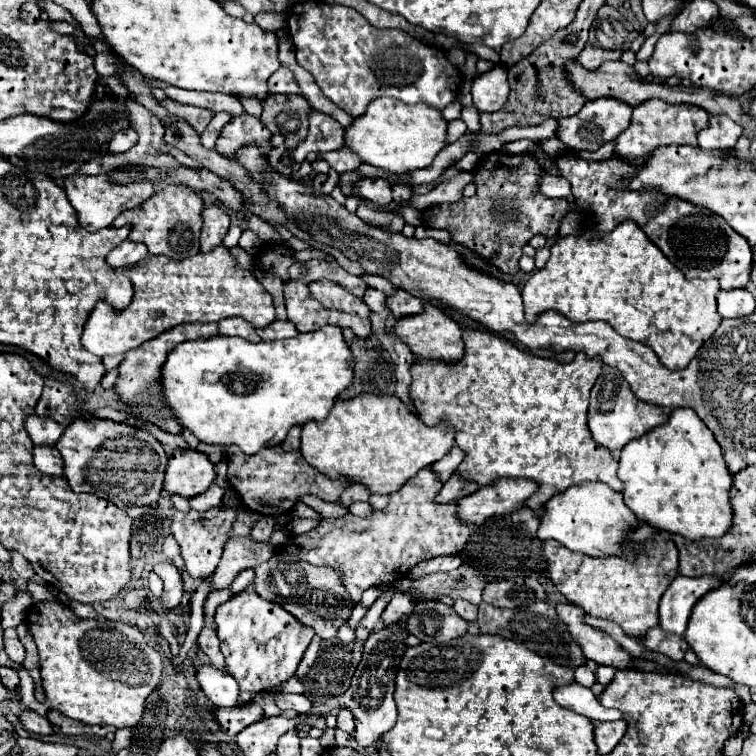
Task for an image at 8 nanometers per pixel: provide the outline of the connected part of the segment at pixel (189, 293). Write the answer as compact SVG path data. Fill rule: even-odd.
M223 244L207 254L199 252L185 260L169 260L163 256L149 256L135 266L121 268L121 274L125 274L133 282L135 294L133 294L131 304L123 312L115 312L105 302L99 302L89 316L85 330L83 330L83 338L81 338L83 346L91 354L97 354L101 358L125 354L125 352L141 346L143 342L157 338L165 330L171 330L171 328L175 328L179 324L187 324L187 322L219 322L223 318L239 316L239 318L245 318L247 322L251 322L255 328L263 328L277 320L273 296L259 284L259 280L255 278L255 274L251 270L243 270L237 264L237 260L231 256L231 252Z

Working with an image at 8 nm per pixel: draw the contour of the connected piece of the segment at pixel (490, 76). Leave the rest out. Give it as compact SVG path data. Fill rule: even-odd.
M495 66L493 70L477 76L471 86L473 104L479 112L497 112L505 106L509 96L507 70L503 66Z

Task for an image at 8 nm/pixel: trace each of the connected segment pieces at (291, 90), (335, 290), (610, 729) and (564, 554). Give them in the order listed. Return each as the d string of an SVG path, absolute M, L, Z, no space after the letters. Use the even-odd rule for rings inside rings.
M279 68L269 78L269 92L271 94L301 94L299 86L295 82L295 76L289 68Z
M331 280L311 282L309 290L325 308L347 312L347 314L355 314L359 318L369 318L371 316L369 308L365 306L365 302L361 298L353 296L349 290L341 288L339 284L335 284Z
M625 720L597 722L597 724L593 726L597 752L599 752L599 754L609 754L609 752L617 746L617 742L623 738L625 730L627 730L627 722L625 722Z
M639 522L639 528L631 534L629 546L637 552L635 562L577 554L555 540L547 540L543 552L549 562L549 578L571 604L581 606L589 616L617 622L631 638L643 638L649 628L659 624L659 600L677 576L679 552L669 532L661 532L645 522ZM639 550L643 550L643 554Z

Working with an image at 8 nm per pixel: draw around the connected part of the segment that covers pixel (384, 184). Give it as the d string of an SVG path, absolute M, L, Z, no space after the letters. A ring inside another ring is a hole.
M365 178L355 184L355 190L363 198L367 198L379 206L391 204L391 200L393 200L391 198L391 184L385 178Z

